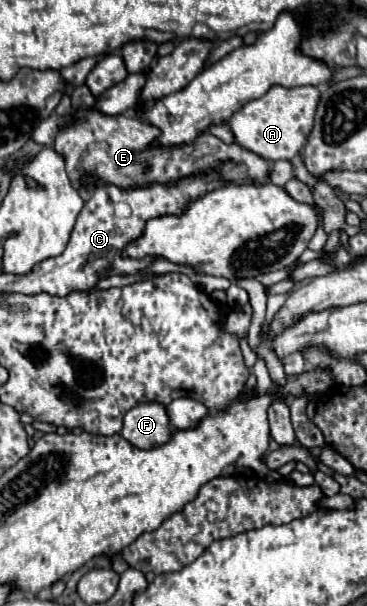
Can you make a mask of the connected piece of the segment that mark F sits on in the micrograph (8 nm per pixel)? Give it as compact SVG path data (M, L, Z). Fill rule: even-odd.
M145 401L125 413L121 435L139 449L151 449L171 441L173 427L167 407L157 401Z

